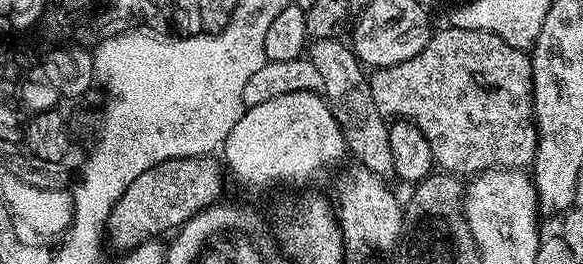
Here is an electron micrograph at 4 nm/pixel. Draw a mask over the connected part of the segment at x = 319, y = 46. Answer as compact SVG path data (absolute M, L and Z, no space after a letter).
M338 38L318 39L309 43L308 57L312 64L316 64L323 80L321 95L326 99L332 116L340 128L346 141L347 151L359 163L365 165L382 179L389 179L394 172L392 164L392 146L388 144L390 131L387 119L382 117L380 111L370 95L370 79L353 49L346 46Z

